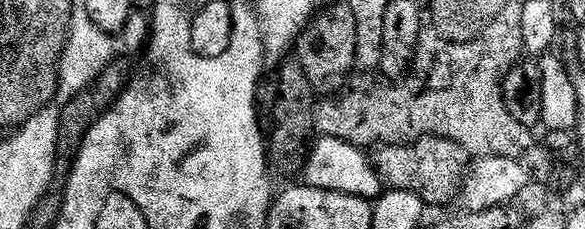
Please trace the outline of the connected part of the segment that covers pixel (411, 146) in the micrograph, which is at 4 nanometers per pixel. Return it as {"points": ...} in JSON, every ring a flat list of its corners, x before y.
{"points":[[416,139,400,144,382,144,374,150,375,157,373,155,371,161,388,188,416,193,428,206,443,205,458,196,471,163,471,155,466,148,447,141,433,141,433,151,428,151,428,145,422,141]]}

